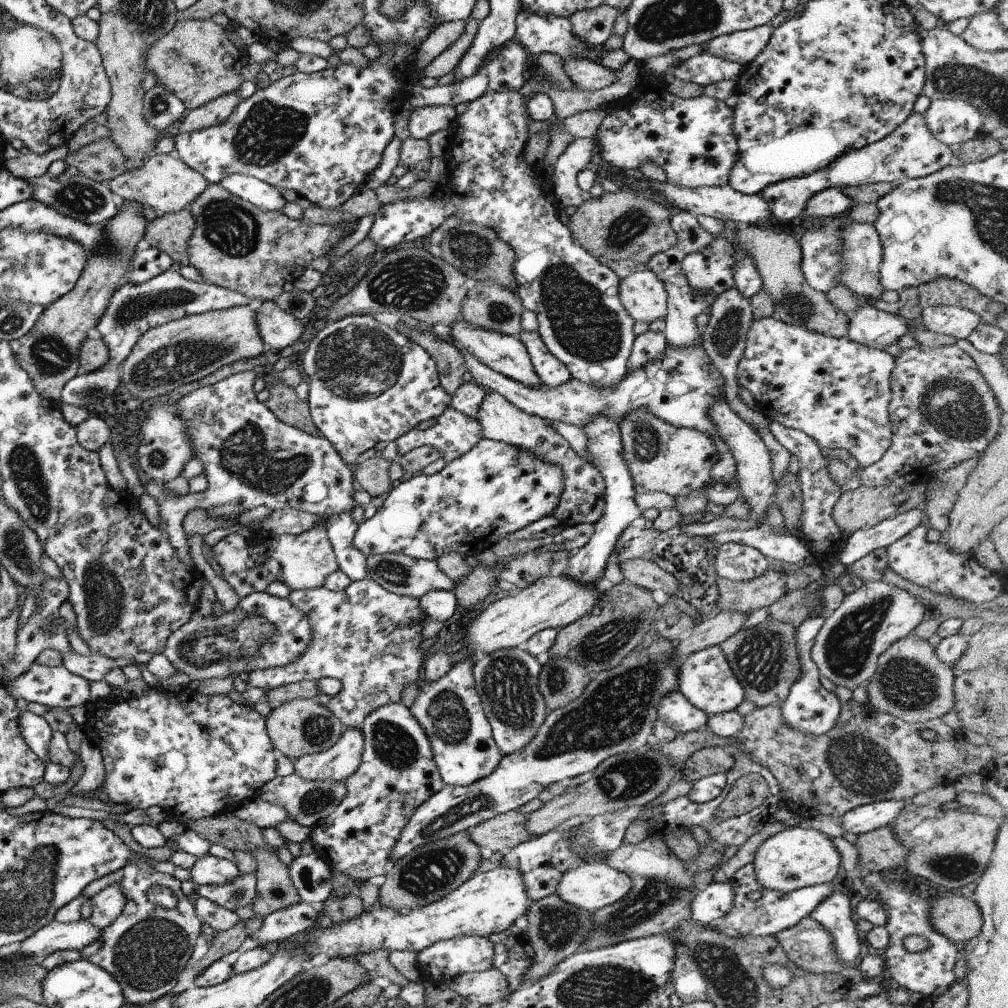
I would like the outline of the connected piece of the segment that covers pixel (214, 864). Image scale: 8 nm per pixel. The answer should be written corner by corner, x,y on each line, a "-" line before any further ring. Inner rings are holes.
211,855
198,857
197,862
189,869
190,880
198,885
223,886
239,876
237,867
230,861

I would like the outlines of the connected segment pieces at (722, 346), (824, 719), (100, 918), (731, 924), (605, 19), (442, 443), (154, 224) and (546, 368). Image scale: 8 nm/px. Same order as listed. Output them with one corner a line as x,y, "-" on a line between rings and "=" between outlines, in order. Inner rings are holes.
735,287
729,288
729,290
726,290
717,298
714,298
714,302
709,308
708,321
701,330
700,340
705,354
707,354
709,360
711,360
711,364
721,372
721,376
723,376
723,380
725,380
724,397
725,400
727,400
727,406
729,406
751,430
759,432
759,430
768,430
767,425
769,420
765,415
756,412
755,409
751,409
749,406
745,406
745,403
739,400
737,394
738,384
735,378
737,363
741,360
743,348
745,348
745,334
747,334
751,322
753,322
753,314
749,301
747,298
743,298
=
823,617
805,618
799,626
795,626
795,648
797,648
797,658
801,665
799,678
789,687
787,698
781,701
781,718
791,730
799,730
805,736
825,734
830,728
835,726
837,716
839,716
840,702
833,692
824,689
818,682
818,670
815,663
810,658
810,650
814,643
814,638
825,620
=
119,883
109,884
103,890
99,890
95,896
87,899
91,902
91,914
87,919
87,924
93,924
97,928
106,928
109,926
116,916
119,916
125,898
119,890
=
751,863
738,868
729,878
727,884
733,890
733,902
729,912
723,916
723,924
713,928
713,930
721,932
729,938
739,938
739,936
764,937
767,934
771,936
771,934
775,935
786,928
791,928
801,918
810,916
815,904
819,904
833,890
836,890
832,883
818,884
784,893
776,890
765,890
763,886
757,884
=
607,5
574,12
568,18
571,32
577,40
585,42
589,48
601,46
612,35
613,20
622,12
=
453,408
445,409
434,422
423,431
413,428
392,440
398,456
418,446
430,446
445,462
451,462
469,452
483,438
477,418
473,420
=
187,208
163,214
146,223
143,238
150,247
164,252
183,268
187,267
187,240
196,227
196,220
=
520,331
516,337
525,346
533,372
539,378
540,383
549,386
549,388
555,388
569,382
569,378
572,378
572,376
569,374
567,367
545,348
545,344
539,338
537,331

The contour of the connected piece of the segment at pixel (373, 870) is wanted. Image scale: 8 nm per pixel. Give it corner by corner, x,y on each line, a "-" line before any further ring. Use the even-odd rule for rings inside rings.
401,702
375,708
361,722
360,731
364,740
361,764
344,780
346,792
337,808
310,828
308,840
330,872
341,872
361,883
386,873
389,852
407,819
445,784
435,768
423,728

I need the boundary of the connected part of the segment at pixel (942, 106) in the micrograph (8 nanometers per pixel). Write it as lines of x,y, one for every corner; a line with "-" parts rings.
935,99
922,113
929,132
950,148
983,134
985,116
969,102
959,99

